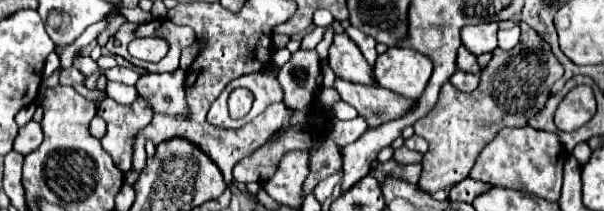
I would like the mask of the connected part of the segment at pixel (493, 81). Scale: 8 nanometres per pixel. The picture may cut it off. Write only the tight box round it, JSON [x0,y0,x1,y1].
[414,22,564,194]

